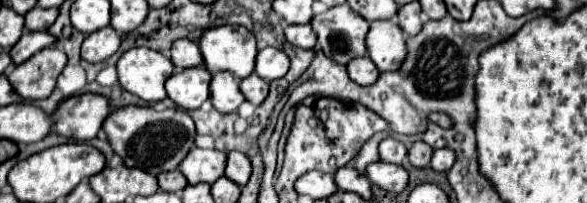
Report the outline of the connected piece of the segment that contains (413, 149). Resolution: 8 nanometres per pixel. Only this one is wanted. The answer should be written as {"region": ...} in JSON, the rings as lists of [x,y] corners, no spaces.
{"region":[[[415,141],[415,143],[409,147],[407,157],[409,157],[411,165],[415,165],[415,167],[427,167],[427,165],[429,165],[429,159],[431,159],[431,153],[433,153],[433,149],[431,149],[427,143]]]}

